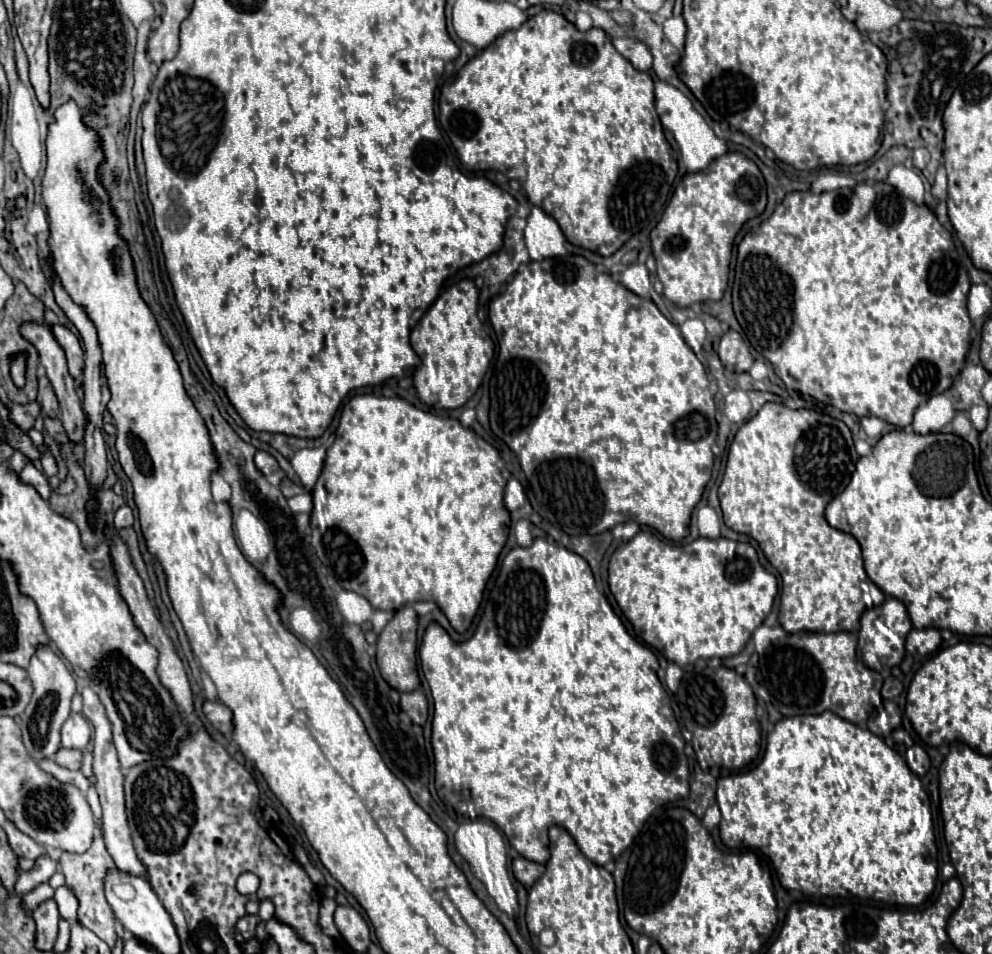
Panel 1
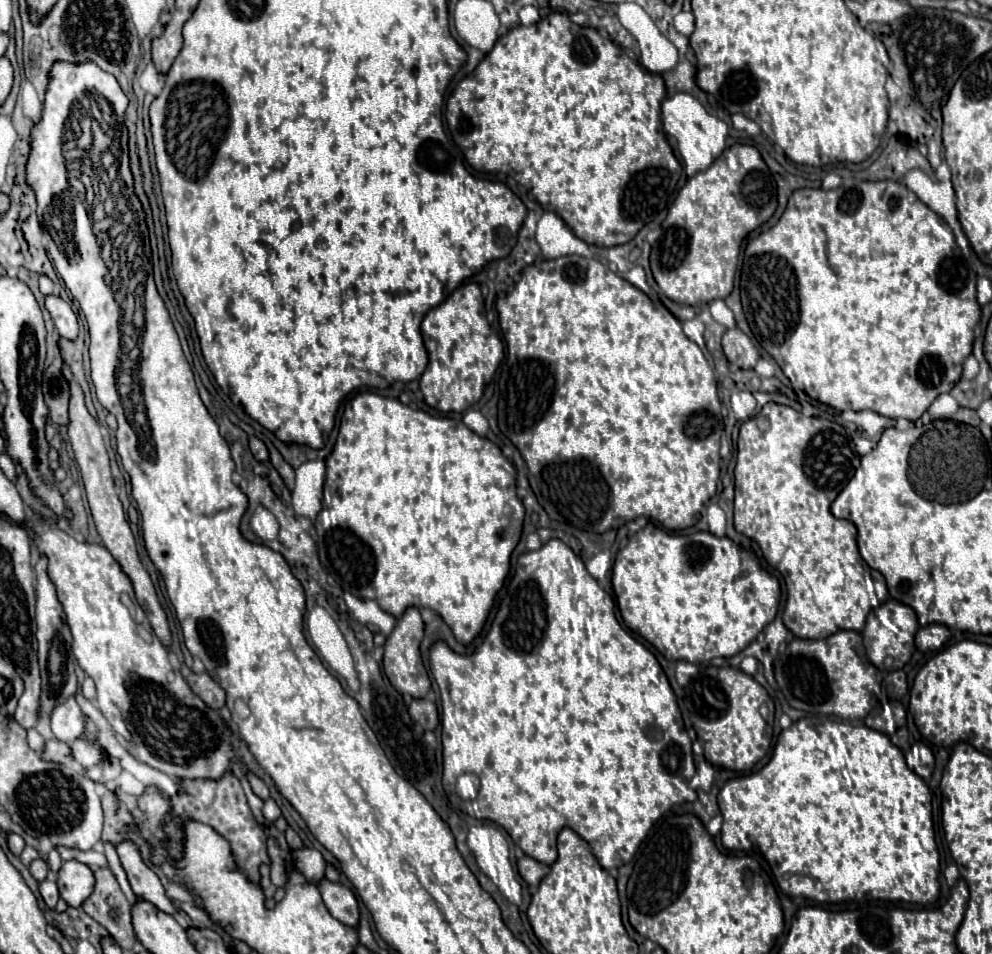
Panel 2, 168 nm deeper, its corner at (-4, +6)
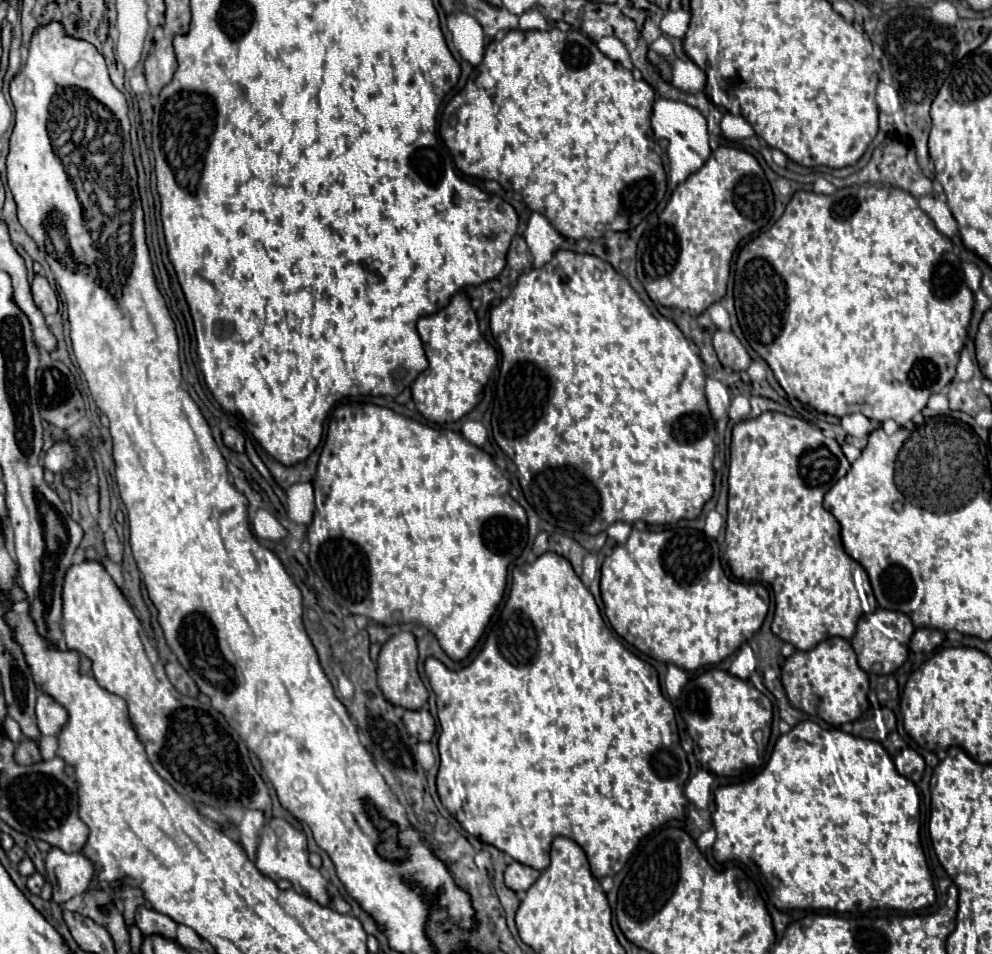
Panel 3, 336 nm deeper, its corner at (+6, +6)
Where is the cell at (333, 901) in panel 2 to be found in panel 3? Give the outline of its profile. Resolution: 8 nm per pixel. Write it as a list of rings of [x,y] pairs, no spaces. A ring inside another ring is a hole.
[[[271,818],[271,822],[263,828],[261,834],[261,844],[257,850],[257,860],[255,860],[257,870],[271,878],[273,882],[285,878],[293,884],[293,888],[299,894],[307,894],[311,900],[315,900],[321,906],[331,904],[331,894],[329,894],[329,880],[309,864],[309,850],[307,850],[307,838],[303,832],[295,830],[291,824],[287,824],[281,818]]]

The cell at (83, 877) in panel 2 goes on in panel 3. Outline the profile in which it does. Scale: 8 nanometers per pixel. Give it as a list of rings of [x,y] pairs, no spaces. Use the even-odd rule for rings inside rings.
[[[51,848],[45,856],[47,882],[53,888],[53,902],[65,904],[67,900],[87,892],[95,866],[83,854],[65,854],[59,848]]]

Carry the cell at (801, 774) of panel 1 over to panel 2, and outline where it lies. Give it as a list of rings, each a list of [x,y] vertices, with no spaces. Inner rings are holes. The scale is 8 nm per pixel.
[[[797,720],[791,728],[781,732],[769,764],[755,774],[745,774],[745,776],[729,780],[720,789],[717,800],[719,800],[719,811],[723,814],[723,830],[721,830],[723,846],[727,850],[746,852],[753,851],[757,847],[757,852],[769,862],[779,888],[791,898],[803,896],[809,900],[831,902],[831,904],[833,902],[863,902],[867,898],[889,900],[889,902],[903,900],[903,902],[915,902],[915,904],[923,904],[921,898],[925,898],[925,904],[929,904],[929,898],[939,898],[937,878],[939,878],[940,860],[937,844],[935,844],[935,834],[933,834],[929,788],[913,770],[907,768],[903,752],[897,746],[893,746],[883,732],[871,730],[867,726],[853,726],[841,720],[827,720],[817,726],[807,720]]]

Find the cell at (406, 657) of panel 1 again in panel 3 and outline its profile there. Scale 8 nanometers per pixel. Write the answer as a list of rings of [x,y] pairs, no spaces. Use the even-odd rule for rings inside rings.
[[[401,630],[401,632],[393,634],[381,646],[381,652],[377,658],[377,684],[383,692],[383,696],[395,706],[403,706],[409,710],[425,706],[429,694],[427,694],[427,688],[423,686],[423,680],[417,672],[417,644],[415,644],[413,632]]]

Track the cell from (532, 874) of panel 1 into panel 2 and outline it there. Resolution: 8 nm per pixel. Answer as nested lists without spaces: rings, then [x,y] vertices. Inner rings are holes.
[[[523,856],[519,862],[517,862],[517,870],[521,874],[521,878],[529,884],[529,886],[537,886],[549,872],[549,866],[543,864],[543,862],[537,862],[535,858],[531,856]]]

